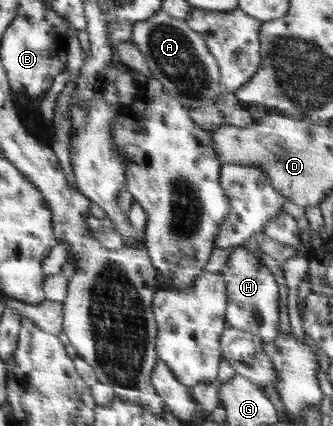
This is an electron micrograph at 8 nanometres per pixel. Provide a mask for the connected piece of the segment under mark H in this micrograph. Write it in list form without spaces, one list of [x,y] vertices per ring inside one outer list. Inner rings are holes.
[[[235,246],[220,274],[227,287],[225,320],[231,329],[251,333],[262,341],[273,341],[279,337],[279,287],[271,271],[263,264],[263,259],[245,247]]]

